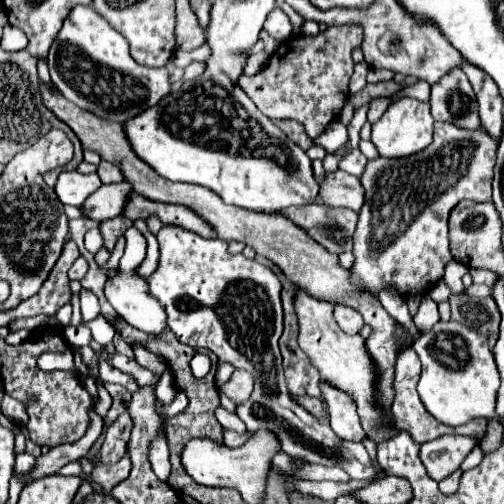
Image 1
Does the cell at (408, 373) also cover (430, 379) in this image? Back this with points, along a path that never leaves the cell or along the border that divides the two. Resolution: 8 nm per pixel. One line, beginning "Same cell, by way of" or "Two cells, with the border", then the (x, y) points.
Two cells, with the border (413, 341), (414, 351), (416, 351), (421, 361), (421, 375), (417, 384), (417, 392), (428, 413), (436, 419)

